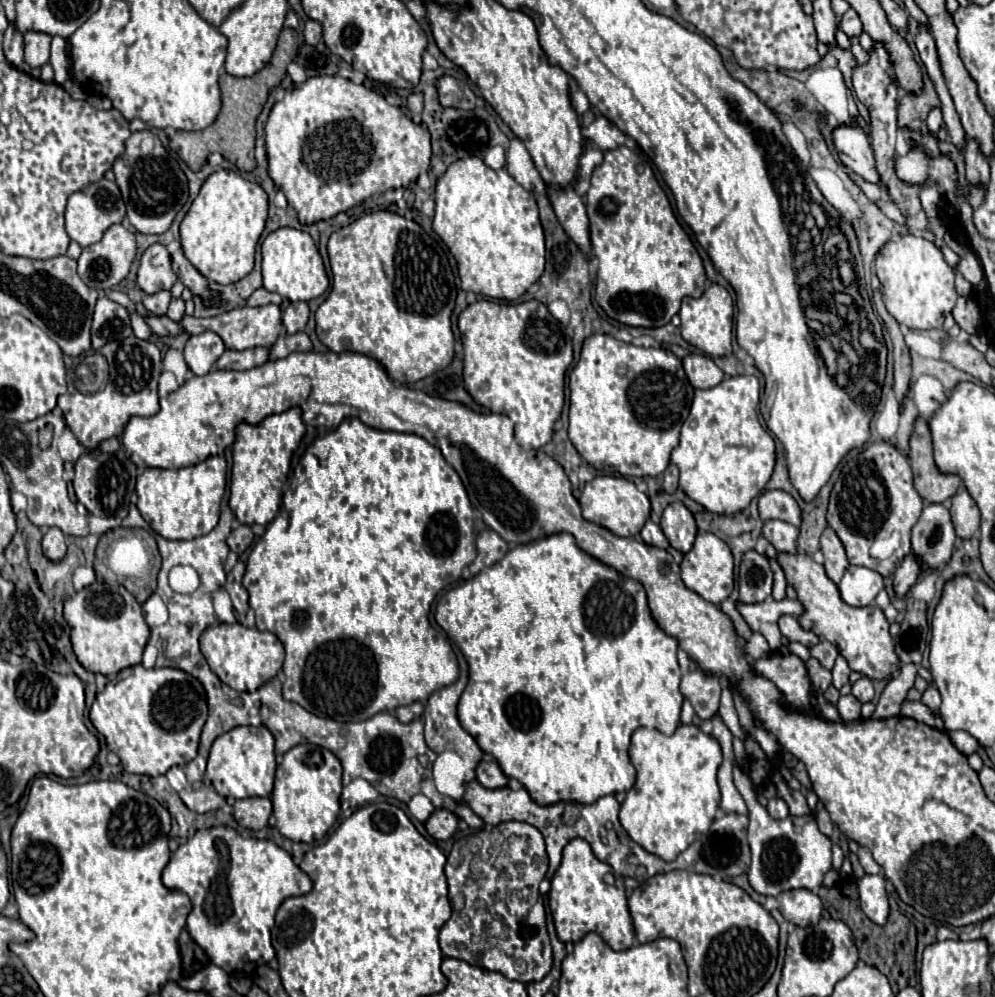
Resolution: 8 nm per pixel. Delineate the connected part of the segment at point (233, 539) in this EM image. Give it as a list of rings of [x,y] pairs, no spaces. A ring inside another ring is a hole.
[[[238,526],[238,528],[232,530],[230,536],[228,536],[228,548],[230,548],[232,552],[236,552],[238,556],[240,556],[252,542],[254,542],[254,534],[252,534],[250,526]]]

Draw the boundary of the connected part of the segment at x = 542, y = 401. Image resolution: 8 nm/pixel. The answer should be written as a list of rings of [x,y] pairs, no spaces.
[[[482,300],[470,304],[458,318],[458,330],[464,344],[464,384],[470,396],[492,412],[506,414],[514,422],[514,436],[526,450],[542,448],[552,440],[554,422],[562,414],[564,406],[564,378],[572,364],[572,338],[566,334],[562,322],[558,322],[538,300],[524,302],[509,317],[495,316]]]

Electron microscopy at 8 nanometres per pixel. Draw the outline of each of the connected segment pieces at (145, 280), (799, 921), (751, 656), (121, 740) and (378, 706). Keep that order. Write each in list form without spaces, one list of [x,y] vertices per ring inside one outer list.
[[[152,244],[140,258],[138,286],[146,294],[156,294],[156,290],[170,290],[176,280],[170,252],[162,244]]]
[[[788,890],[776,896],[778,910],[796,926],[816,926],[822,918],[822,900],[810,890]]]
[[[754,632],[750,640],[744,643],[743,651],[748,662],[758,660],[771,653],[766,639],[757,632]]]
[[[142,664],[118,672],[118,676],[112,678],[106,684],[106,688],[96,696],[90,708],[90,720],[94,728],[106,738],[110,752],[118,754],[122,768],[130,774],[146,774],[146,776],[160,776],[166,774],[172,766],[182,768],[186,762],[194,760],[198,752],[200,730],[206,722],[206,716],[208,716],[206,694],[196,678],[176,668],[146,670]]]
[[[346,418],[334,432],[310,444],[284,488],[280,514],[268,524],[264,536],[252,548],[244,574],[244,588],[250,594],[250,606],[256,612],[258,630],[268,630],[276,634],[286,650],[286,660],[282,668],[286,676],[282,686],[284,698],[300,704],[308,712],[322,718],[332,718],[338,722],[358,722],[368,720],[378,712],[394,712],[396,708],[412,702],[424,704],[432,692],[456,682],[458,678],[456,654],[450,642],[430,626],[428,612],[436,594],[450,582],[460,580],[462,570],[474,562],[476,558],[474,538],[476,538],[474,512],[468,494],[464,490],[464,484],[460,482],[456,470],[452,470],[452,466],[444,462],[440,450],[436,450],[436,446],[432,446],[424,438],[404,432],[376,430],[360,422],[360,418]]]

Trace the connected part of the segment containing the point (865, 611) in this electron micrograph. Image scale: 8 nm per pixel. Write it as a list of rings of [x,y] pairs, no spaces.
[[[778,554],[778,564],[782,566],[788,584],[796,588],[798,600],[806,608],[806,612],[798,618],[800,624],[806,630],[824,636],[828,642],[832,642],[846,658],[850,670],[860,672],[870,680],[890,680],[898,672],[900,658],[896,658],[896,650],[892,646],[888,630],[890,624],[878,606],[848,606],[840,598],[838,586],[826,576],[824,566],[816,564],[808,554]]]

